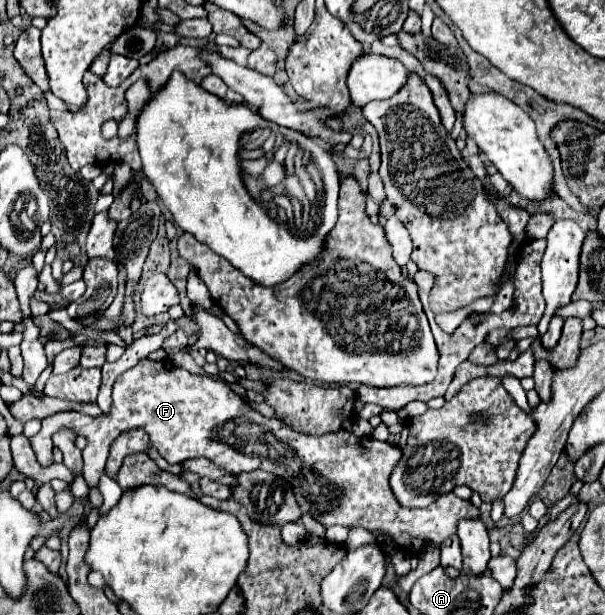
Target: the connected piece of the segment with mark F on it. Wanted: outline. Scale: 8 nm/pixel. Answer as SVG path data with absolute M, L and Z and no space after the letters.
M148 358L140 360L140 364L136 364L136 368L130 368L128 372L124 372L124 376L120 376L114 384L114 402L110 412L100 414L100 416L86 416L80 412L58 412L54 416L48 416L42 420L42 430L30 438L32 450L38 458L41 466L47 467L53 463L52 452L53 442L52 434L60 428L74 428L80 436L84 436L88 440L86 448L84 448L84 470L82 476L86 480L86 484L90 488L96 488L100 482L100 476L104 472L106 466L106 458L108 458L108 448L110 444L116 440L116 436L120 436L126 430L132 428L144 428L152 440L152 444L156 446L156 450L160 452L160 456L170 462L186 462L192 458L208 458L214 464L220 464L220 468L240 474L246 470L266 470L272 474L278 474L280 478L288 480L296 492L298 504L302 512L312 514L314 520L318 520L322 526L362 526L366 530L382 530L386 534L392 536L392 540L396 542L396 546L406 552L406 554L418 554L426 544L442 544L448 536L456 534L456 524L460 518L478 518L480 510L476 506L472 506L472 502L456 498L454 492L448 492L444 496L440 496L436 502L432 502L428 508L404 508L398 504L398 500L394 498L390 484L388 484L388 476L392 472L392 468L396 466L396 460L400 460L400 448L398 446L390 446L388 442L378 442L372 436L354 436L346 430L338 430L338 432L328 432L322 436L308 436L304 432L296 432L290 426L286 426L280 420L270 420L266 416L262 416L260 412L256 412L254 408L250 408L236 392L232 392L232 388L224 382L224 380L214 380L206 374L192 374L188 370L182 370L174 364L170 364L170 360L162 360L162 362L152 362Z

